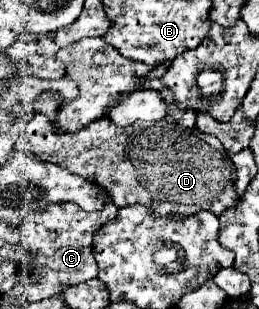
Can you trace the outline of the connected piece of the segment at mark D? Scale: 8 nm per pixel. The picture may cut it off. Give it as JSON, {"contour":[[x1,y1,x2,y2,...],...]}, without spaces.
{"contour":[[36,112,36,116,28,122,26,132,18,138,16,150,26,150,36,154,44,162,58,164,62,168,68,168,72,174,78,174,86,178,88,182,100,186,106,190,114,204,118,208,128,204,142,204,146,206,156,218,168,218,168,216,192,216,200,210,208,210,214,216,220,216,222,212,234,208,240,200,240,196,234,190,234,164,224,150,224,146,212,138,210,134,198,132,196,128,184,128,180,124,168,124,168,122,134,122,126,128,116,126,110,118,100,118,90,122,86,128,82,128,76,134,58,134,52,128,52,122,48,116]]}

